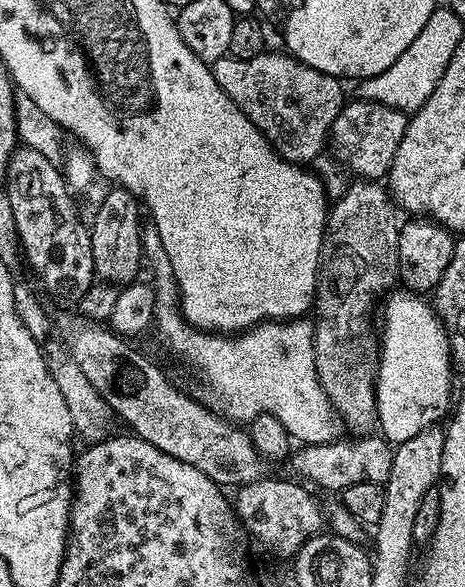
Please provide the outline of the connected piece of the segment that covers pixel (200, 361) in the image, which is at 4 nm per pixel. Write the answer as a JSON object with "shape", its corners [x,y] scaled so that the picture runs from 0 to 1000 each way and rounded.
{"shape":[[[329,382],[303,387],[305,436],[312,451],[331,453],[331,549],[348,583],[374,603],[385,603],[417,630],[434,630],[434,644],[452,656],[460,670],[458,697],[477,712],[503,722],[535,722],[561,705],[583,705],[611,722],[634,755],[662,760],[686,760],[699,753],[720,751],[729,744],[731,719],[723,710],[714,688],[688,661],[688,647],[680,641],[680,613],[675,612],[675,555],[658,545],[609,545],[544,557],[510,572],[462,572],[452,566],[419,562],[387,545],[387,503],[370,491],[370,468],[361,429],[353,429],[353,409],[344,409],[344,395]]]}

